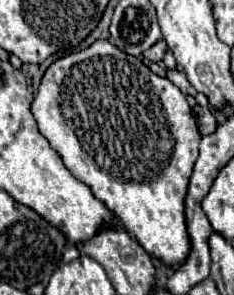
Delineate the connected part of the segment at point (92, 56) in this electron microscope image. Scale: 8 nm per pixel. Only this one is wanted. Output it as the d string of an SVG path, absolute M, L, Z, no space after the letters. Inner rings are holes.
M95 40L89 48L67 54L47 68L33 98L31 112L39 132L61 154L73 176L91 188L95 198L117 216L121 226L133 234L151 256L167 266L181 264L183 258L187 258L191 246L185 228L183 200L193 164L199 156L197 146L201 134L191 106L175 84L151 72L141 58L123 54L107 40Z

